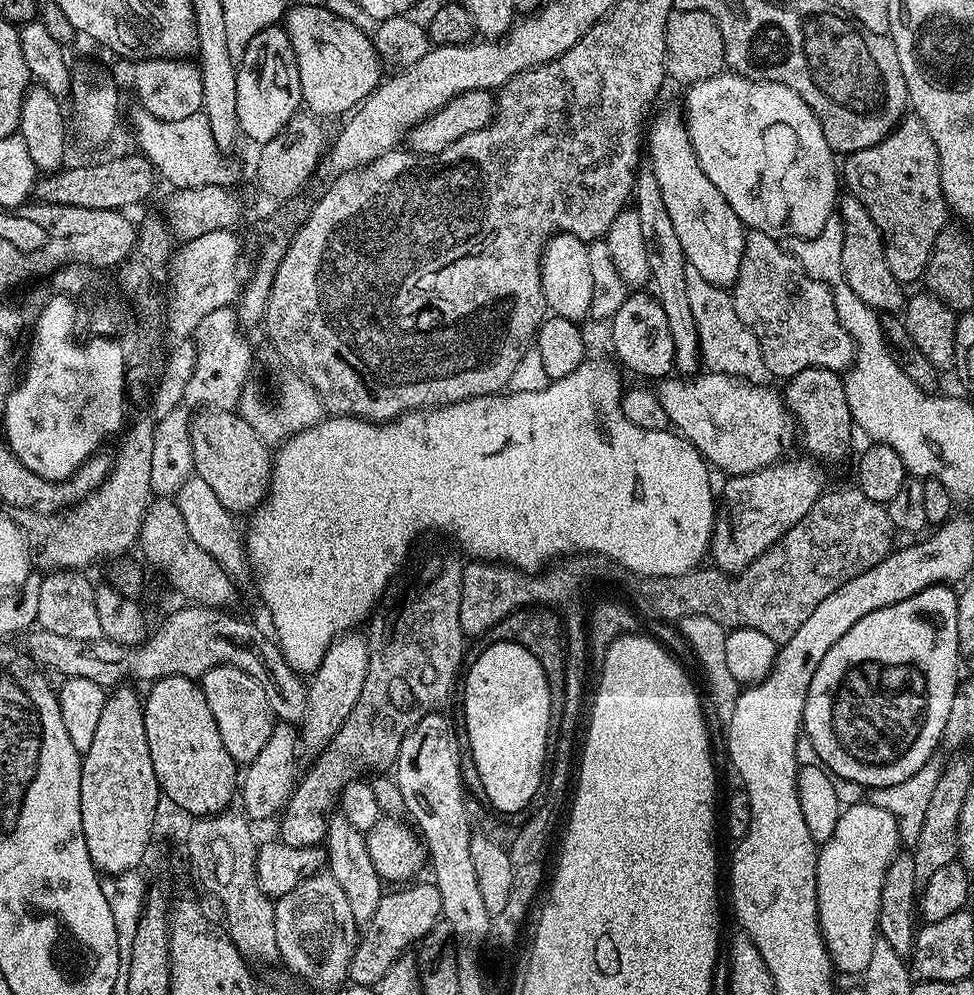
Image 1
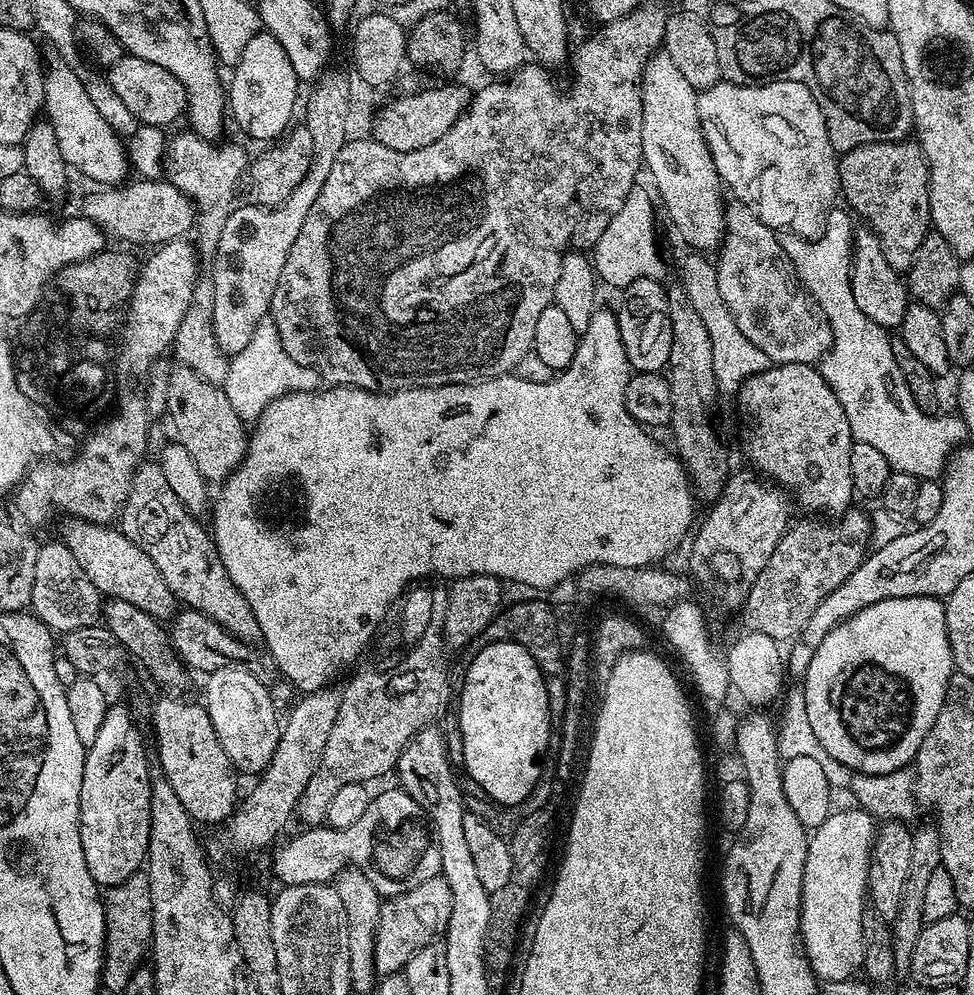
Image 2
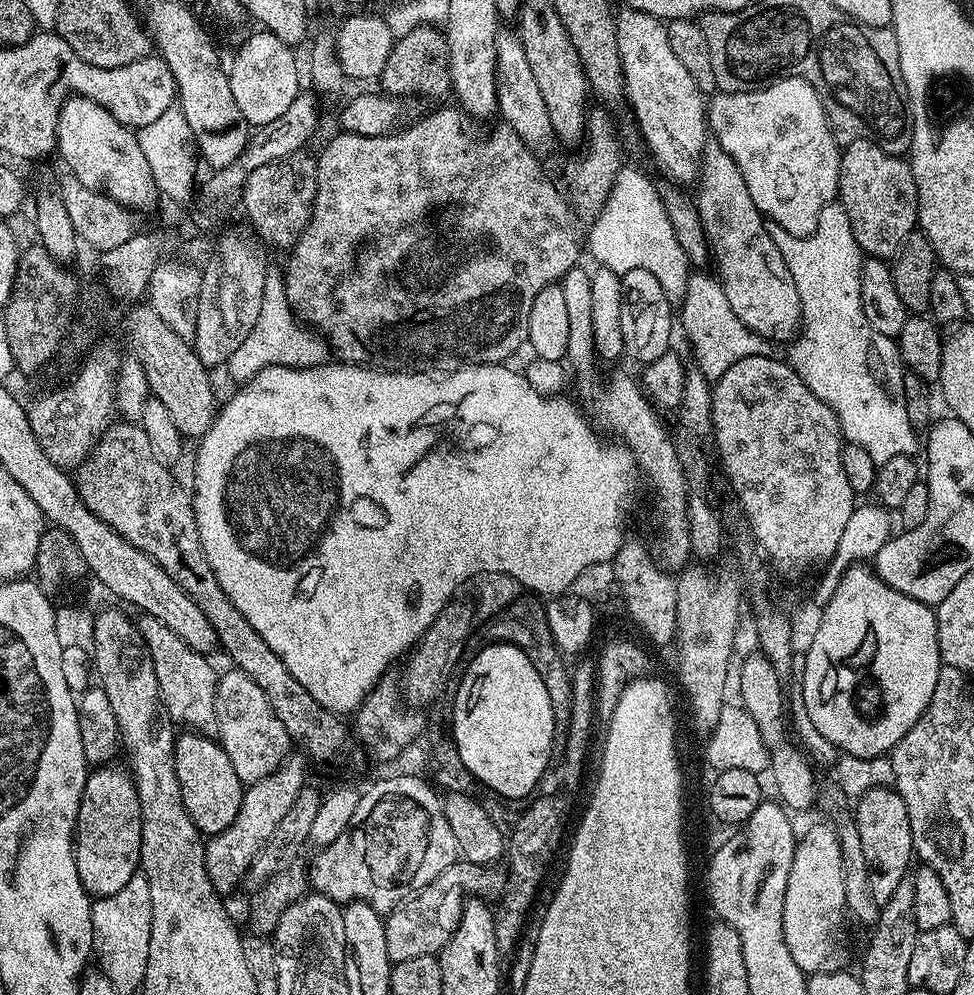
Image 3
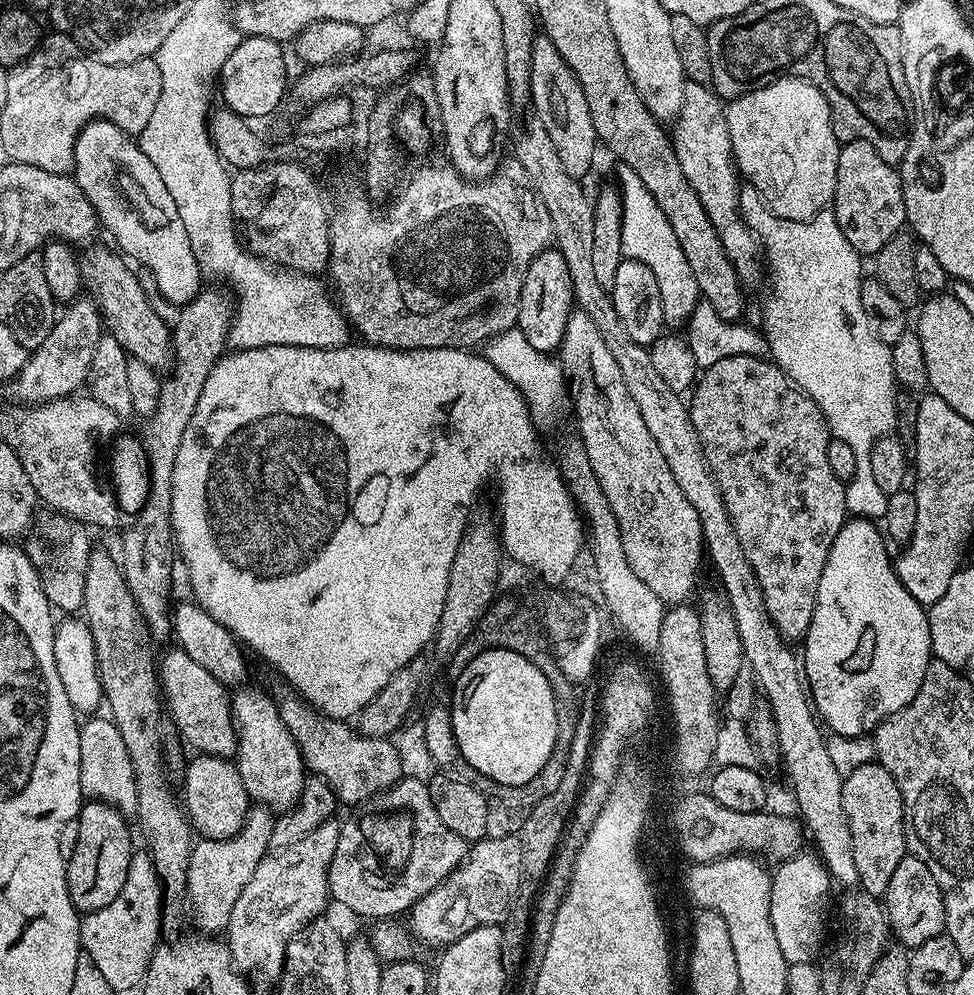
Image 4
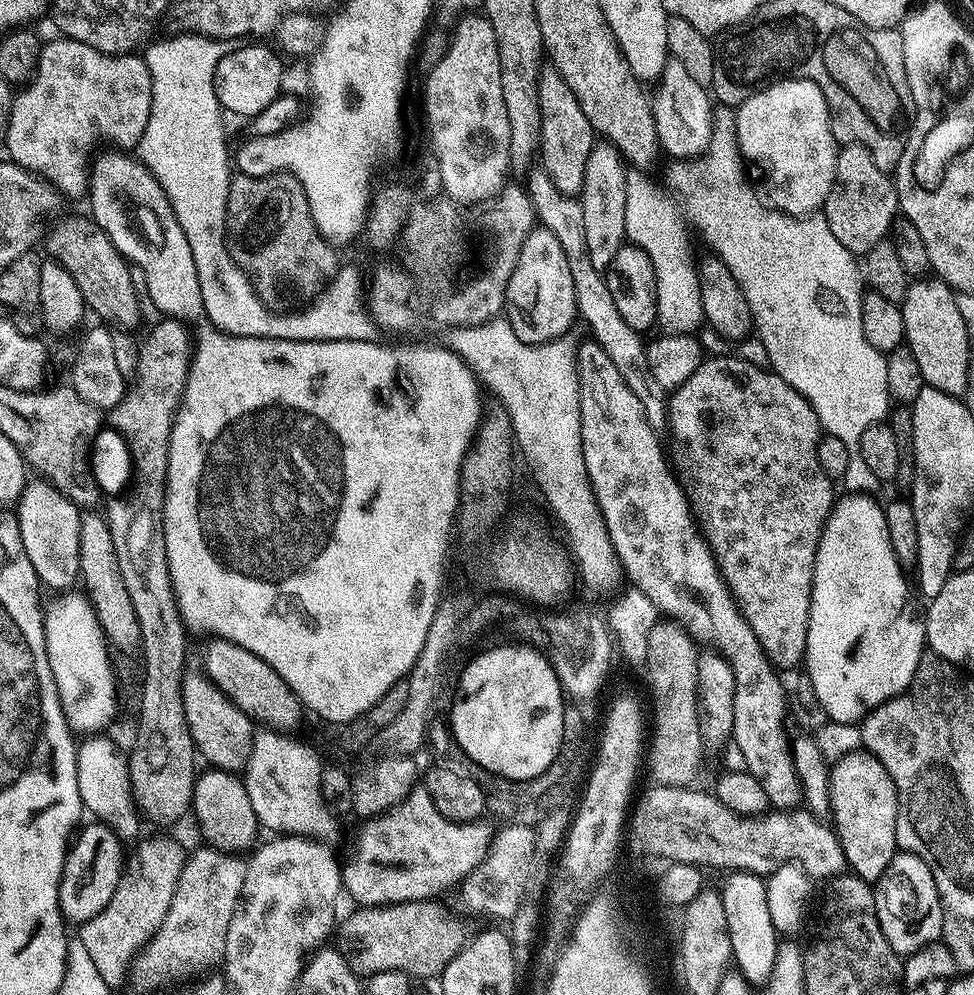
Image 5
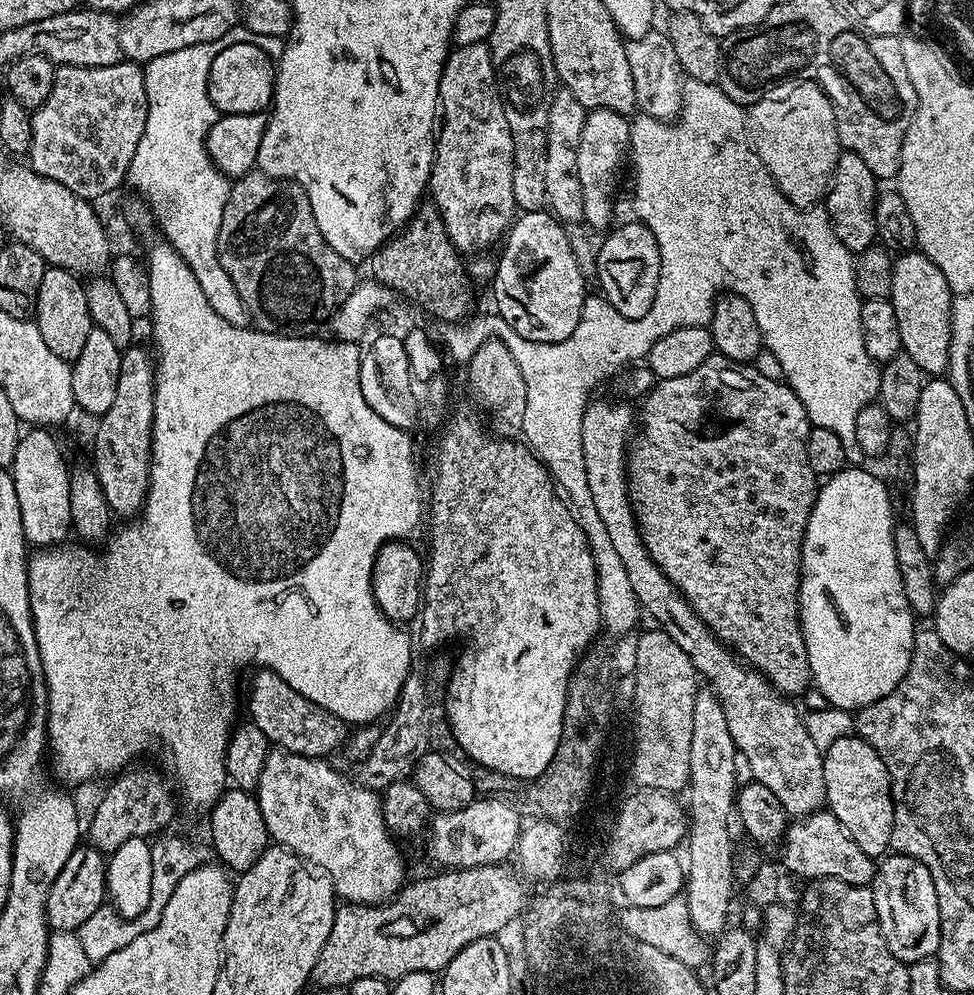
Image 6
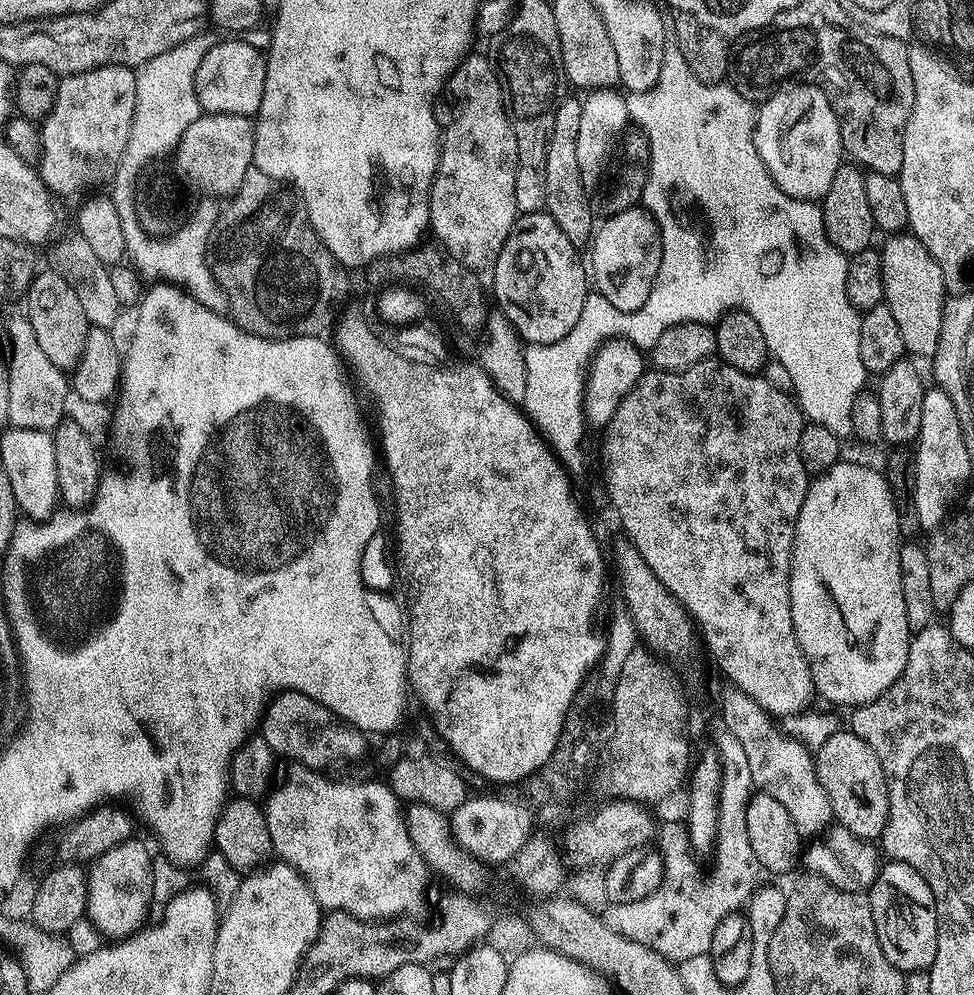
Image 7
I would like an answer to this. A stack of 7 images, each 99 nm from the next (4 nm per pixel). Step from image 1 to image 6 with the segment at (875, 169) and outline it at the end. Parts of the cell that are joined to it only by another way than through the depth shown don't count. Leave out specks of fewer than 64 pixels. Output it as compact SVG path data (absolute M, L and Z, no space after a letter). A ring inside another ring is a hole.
M841 151L839 158L836 159L832 183L828 185L826 207L834 234L838 234L838 242L842 242L842 246L846 246L853 254L858 254L877 243L875 224L877 195L878 181L874 174L870 174L870 166L866 166L866 162L858 158L858 154Z

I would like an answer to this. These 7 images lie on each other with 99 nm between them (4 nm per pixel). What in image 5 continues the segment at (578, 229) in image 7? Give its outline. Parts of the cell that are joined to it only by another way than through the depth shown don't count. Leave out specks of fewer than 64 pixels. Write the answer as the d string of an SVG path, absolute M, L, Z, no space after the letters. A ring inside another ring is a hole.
M545 66L540 70L538 106L542 110L539 154L542 170L548 175L550 182L554 182L558 190L562 190L562 194L573 198L579 197L586 174L586 158L590 156L594 143L594 133L586 114L582 114L582 106L578 106L578 98L574 98L574 90L566 86L564 79L551 66Z

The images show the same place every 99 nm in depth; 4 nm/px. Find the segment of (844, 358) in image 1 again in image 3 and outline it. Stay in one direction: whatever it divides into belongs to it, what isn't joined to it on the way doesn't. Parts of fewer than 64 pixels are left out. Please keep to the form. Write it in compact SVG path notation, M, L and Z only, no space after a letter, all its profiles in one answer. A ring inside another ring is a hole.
M718 146L705 147L698 177L699 188L700 196L695 197L696 209L700 212L704 232L708 235L710 254L714 259L714 264L716 260L715 275L724 287L726 299L730 301L734 314L738 314L738 318L742 318L744 325L762 338L773 342L791 341L797 335L802 323L798 286L794 286L790 266L786 266L782 258L782 250L778 250L774 238L770 238L765 217L760 215L758 206L754 206L754 198L750 198L750 190L746 190L746 178L742 178L734 158Z

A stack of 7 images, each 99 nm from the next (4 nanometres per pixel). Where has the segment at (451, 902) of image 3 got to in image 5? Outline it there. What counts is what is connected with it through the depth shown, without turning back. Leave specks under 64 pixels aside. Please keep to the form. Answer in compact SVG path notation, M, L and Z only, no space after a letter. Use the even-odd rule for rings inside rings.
M512 822L501 831L499 829L492 837L483 862L461 883L460 891L470 909L507 920L518 912L518 906L527 899L527 891L514 881L517 875L514 870L520 864L532 860L536 849L536 832L530 824L522 823Z

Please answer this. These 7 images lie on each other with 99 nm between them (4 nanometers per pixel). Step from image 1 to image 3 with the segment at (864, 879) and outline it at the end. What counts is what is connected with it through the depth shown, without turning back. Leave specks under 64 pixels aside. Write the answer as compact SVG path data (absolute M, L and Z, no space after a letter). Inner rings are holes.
M831 823L816 824L808 828L796 841L794 862L790 866L790 878L786 881L786 902L782 902L782 934L786 934L786 946L794 962L798 962L805 974L813 972L838 972L848 960L848 940L844 937L846 921L846 882L842 866L842 846Z

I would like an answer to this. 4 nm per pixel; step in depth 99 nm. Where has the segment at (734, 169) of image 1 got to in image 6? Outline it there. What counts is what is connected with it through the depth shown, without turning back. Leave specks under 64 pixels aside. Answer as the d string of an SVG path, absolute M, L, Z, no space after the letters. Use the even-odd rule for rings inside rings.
M796 83L800 84L794 85L777 100L757 100L747 109L746 115L750 143L780 187L780 193L797 208L807 209L825 199L842 149L836 133L836 110L832 101L819 84Z

